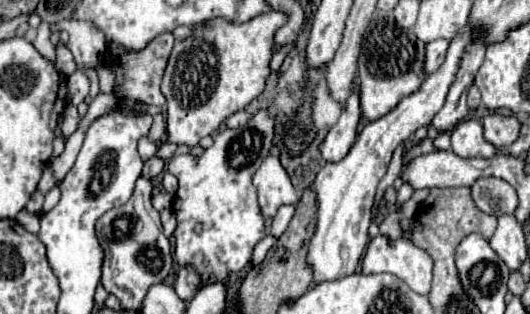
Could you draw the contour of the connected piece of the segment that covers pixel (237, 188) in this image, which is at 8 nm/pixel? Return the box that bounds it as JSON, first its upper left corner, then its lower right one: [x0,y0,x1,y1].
[168,107,276,283]

